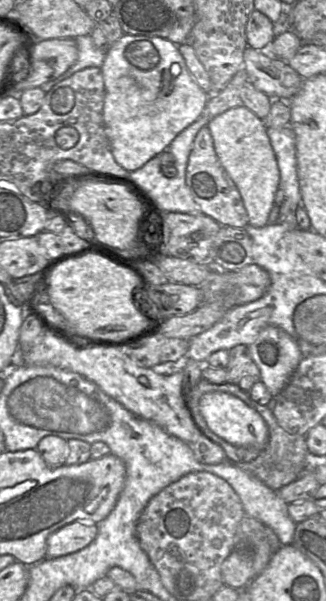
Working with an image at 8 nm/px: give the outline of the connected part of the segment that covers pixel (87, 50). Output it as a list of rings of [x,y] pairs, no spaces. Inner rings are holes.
[[[90,35],[78,36],[75,38],[78,56],[75,63],[62,75],[54,80],[46,82],[40,86],[40,88],[47,93],[55,84],[70,77],[75,72],[88,67],[101,68],[105,56],[106,49],[97,48]]]

